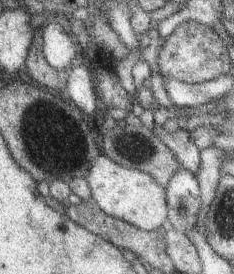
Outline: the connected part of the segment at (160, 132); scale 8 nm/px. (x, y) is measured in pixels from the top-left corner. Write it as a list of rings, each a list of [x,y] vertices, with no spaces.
[[[154,125],[152,133],[162,139],[162,143],[174,153],[181,167],[192,171],[194,175],[200,169],[200,150],[193,142],[193,135],[190,132],[179,129],[173,133],[165,131],[164,127]]]

